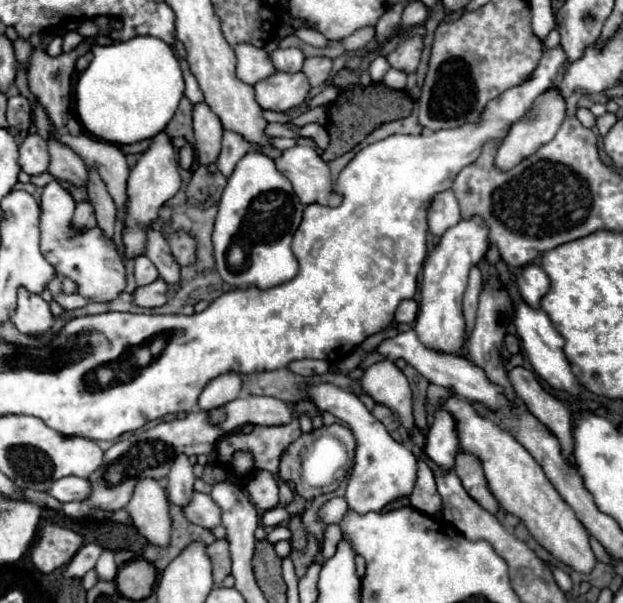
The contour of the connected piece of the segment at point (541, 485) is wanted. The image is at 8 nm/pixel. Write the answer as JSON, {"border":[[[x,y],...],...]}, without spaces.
{"border":[[[449,396],[445,402],[441,402],[439,408],[455,418],[461,452],[473,454],[481,460],[489,490],[497,498],[499,506],[503,506],[505,512],[517,516],[527,526],[529,534],[559,562],[571,566],[575,572],[589,574],[597,564],[595,554],[589,546],[589,534],[585,526],[577,520],[571,506],[549,482],[543,468],[533,460],[533,456],[495,420],[491,420],[489,416],[481,416],[475,404],[459,396]]]}

